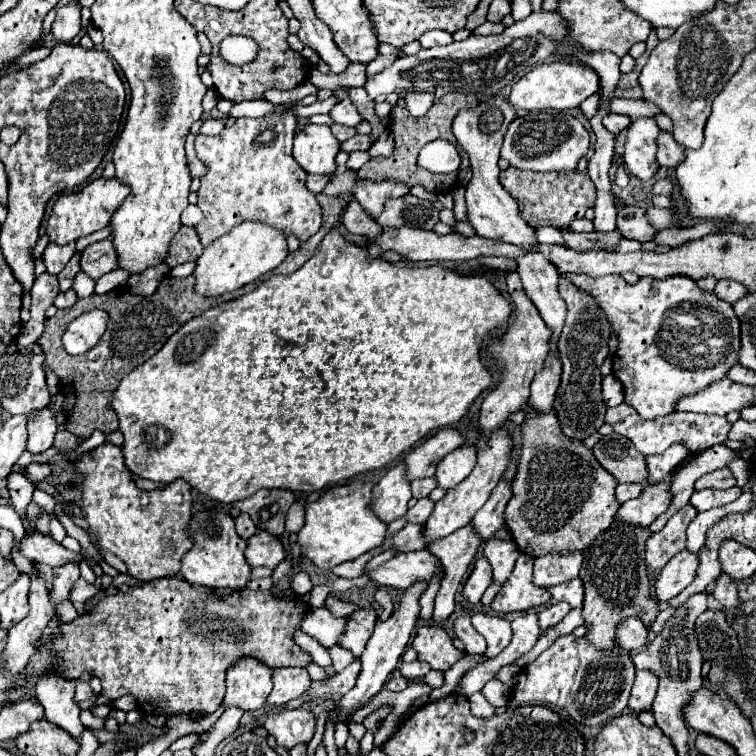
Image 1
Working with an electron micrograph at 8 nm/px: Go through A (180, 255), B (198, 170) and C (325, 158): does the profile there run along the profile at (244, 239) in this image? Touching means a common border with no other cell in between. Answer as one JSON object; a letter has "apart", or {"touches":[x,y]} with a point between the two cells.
{"A":{"touches":[200,254]},"B":"apart","C":"apart"}

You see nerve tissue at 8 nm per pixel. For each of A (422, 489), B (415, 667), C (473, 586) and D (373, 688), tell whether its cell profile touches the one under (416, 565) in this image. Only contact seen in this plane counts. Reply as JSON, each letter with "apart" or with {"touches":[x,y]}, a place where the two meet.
{"A":"apart","B":"apart","C":"apart","D":{"touches":[417,582]}}

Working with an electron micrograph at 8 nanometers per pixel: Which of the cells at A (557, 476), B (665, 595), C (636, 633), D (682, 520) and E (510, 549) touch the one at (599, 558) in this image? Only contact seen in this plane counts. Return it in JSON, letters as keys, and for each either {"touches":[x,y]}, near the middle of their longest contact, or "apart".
{"A":{"touches":[598,534]},"B":{"touches":[653,596]},"C":{"touches":[628,617]},"D":{"touches":[645,557]},"E":"apart"}

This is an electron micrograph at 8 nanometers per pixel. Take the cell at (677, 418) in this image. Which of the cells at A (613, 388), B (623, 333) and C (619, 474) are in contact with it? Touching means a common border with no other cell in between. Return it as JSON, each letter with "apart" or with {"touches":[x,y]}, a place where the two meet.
{"A":{"touches":[616,405]},"B":{"touches":[643,417]},"C":{"touches":[631,442]}}

